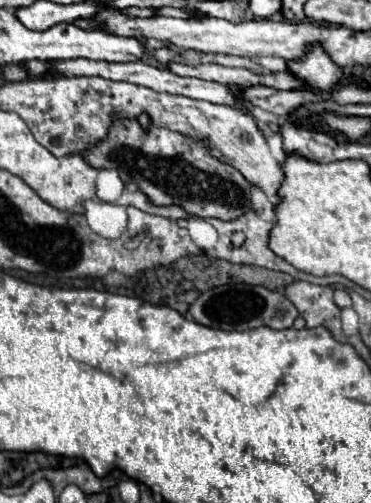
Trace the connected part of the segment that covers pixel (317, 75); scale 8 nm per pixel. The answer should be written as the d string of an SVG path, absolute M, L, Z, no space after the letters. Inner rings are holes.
M312 46L304 60L290 62L292 74L302 78L308 88L330 92L340 80L344 80L342 68L338 68L320 46Z

